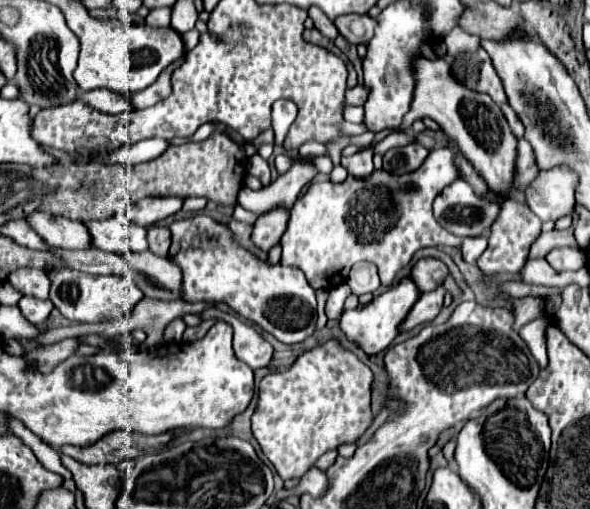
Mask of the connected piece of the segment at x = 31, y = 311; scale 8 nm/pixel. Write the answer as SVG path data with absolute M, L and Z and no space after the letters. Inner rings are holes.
M22 297L18 307L20 307L22 315L34 325L44 323L48 319L50 311L54 309L54 305L50 301L40 301L40 299L34 299L34 297Z

